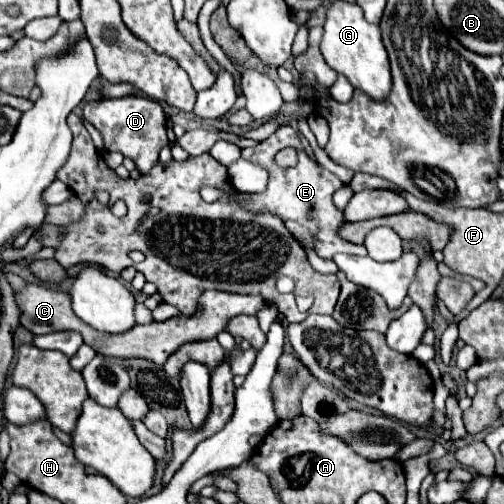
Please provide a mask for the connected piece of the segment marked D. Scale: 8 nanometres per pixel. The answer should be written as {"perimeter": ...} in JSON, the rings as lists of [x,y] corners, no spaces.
{"perimeter":[[[119,97],[87,103],[83,109],[85,121],[89,121],[103,137],[105,151],[119,151],[133,159],[141,173],[149,173],[159,159],[159,151],[169,145],[165,129],[165,113],[155,99],[147,97]]]}

